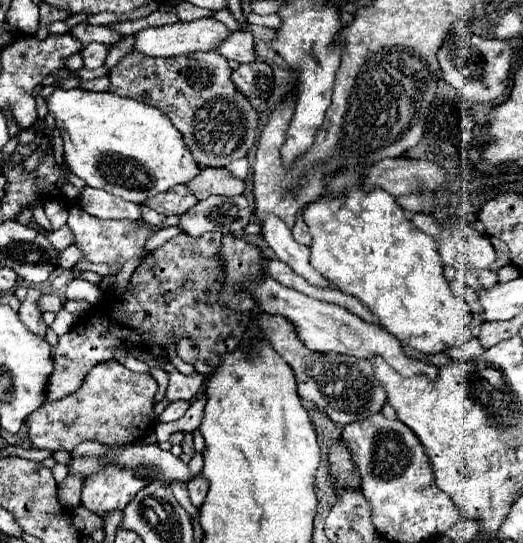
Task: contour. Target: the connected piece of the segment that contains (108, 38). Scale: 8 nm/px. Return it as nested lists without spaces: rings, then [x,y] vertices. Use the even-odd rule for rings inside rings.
[[[78,24],[70,30],[70,34],[82,42],[82,46],[86,48],[92,42],[100,42],[100,44],[114,44],[118,40],[122,40],[122,36],[106,26],[92,26],[92,24]]]

